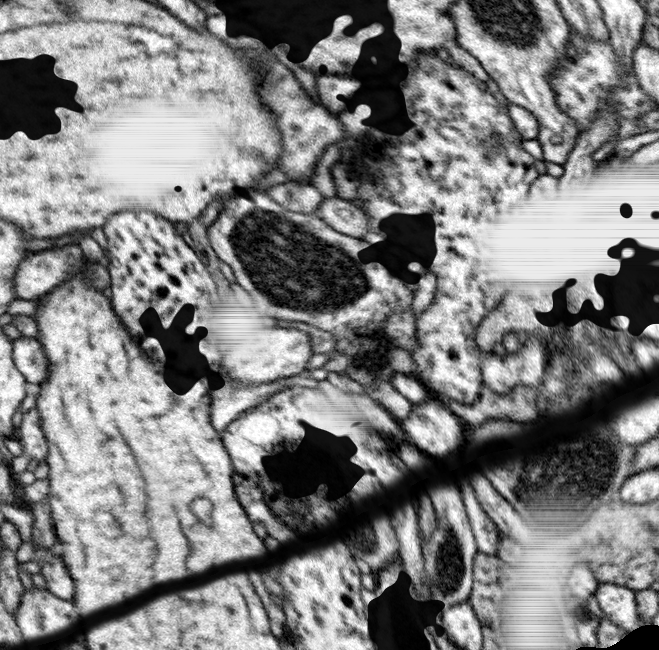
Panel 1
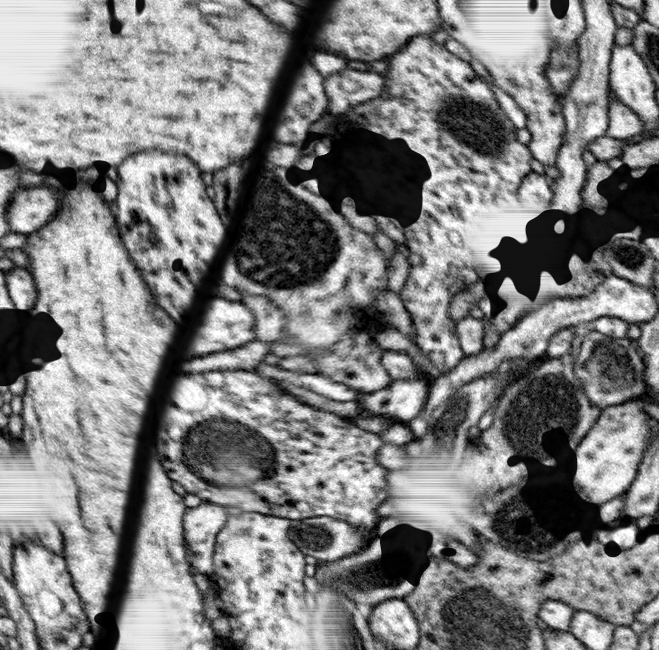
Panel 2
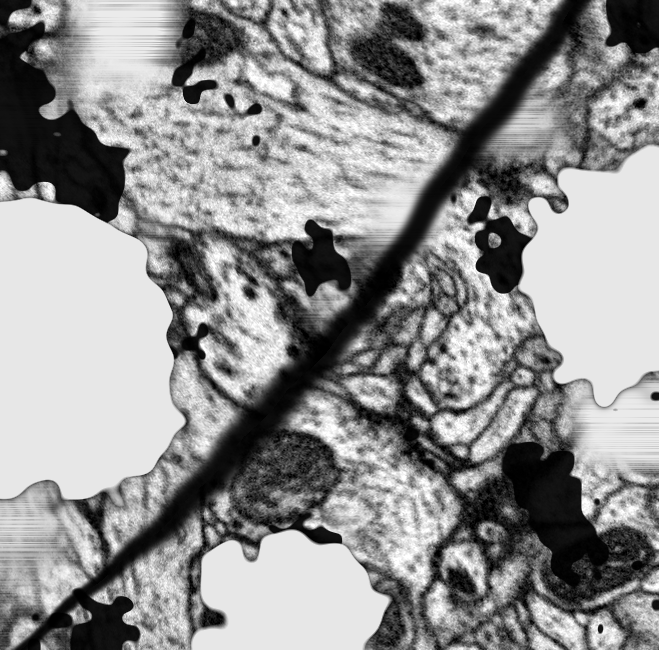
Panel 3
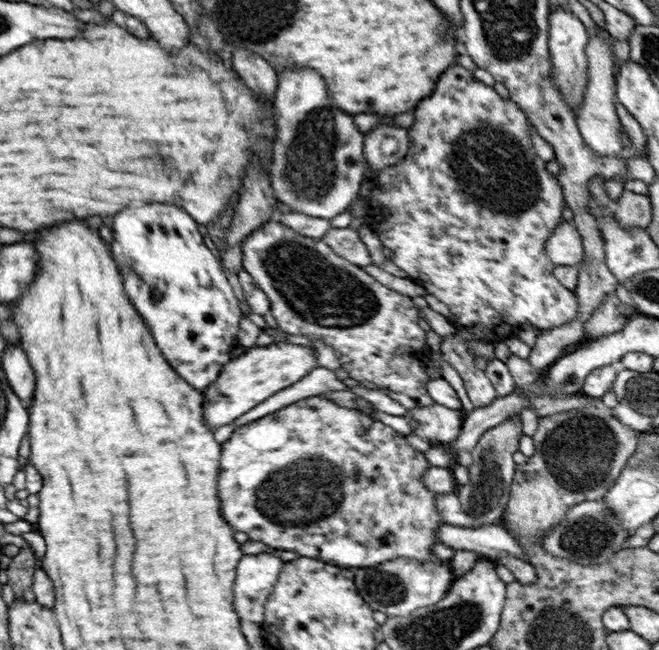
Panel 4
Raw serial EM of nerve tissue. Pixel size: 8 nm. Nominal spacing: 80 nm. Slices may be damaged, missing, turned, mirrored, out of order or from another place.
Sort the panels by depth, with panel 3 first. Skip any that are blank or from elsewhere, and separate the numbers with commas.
3, 1, 2, 4

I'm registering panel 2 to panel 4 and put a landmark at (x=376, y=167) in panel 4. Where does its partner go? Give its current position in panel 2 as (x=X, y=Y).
(x=338, y=101)

